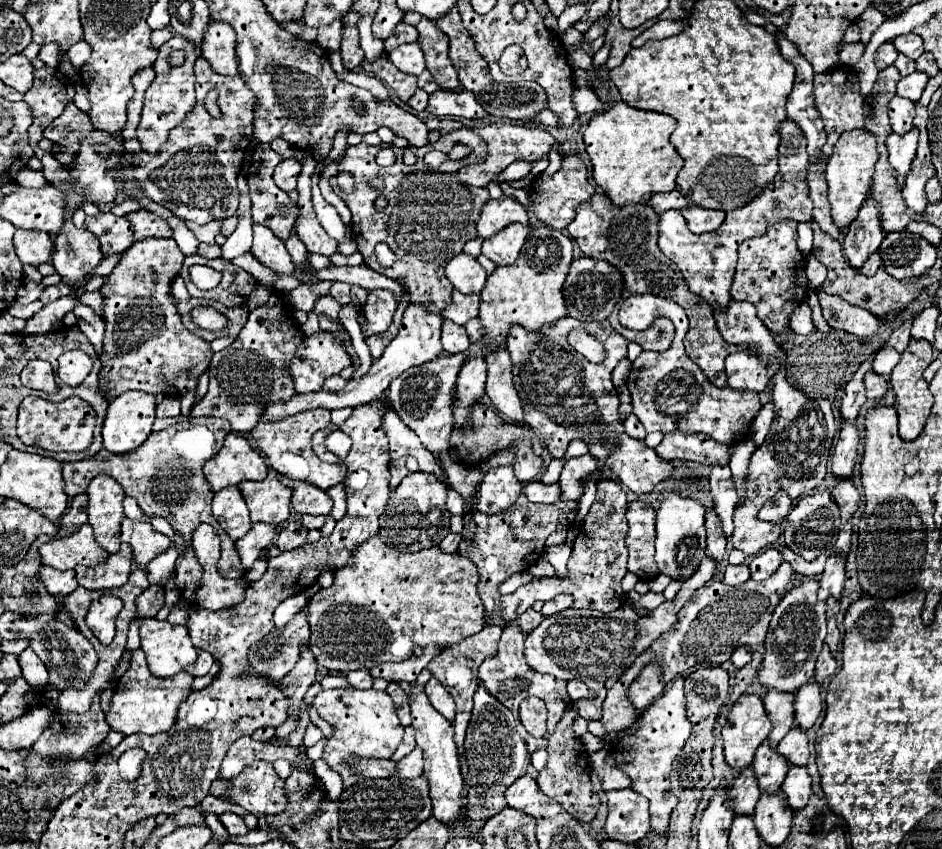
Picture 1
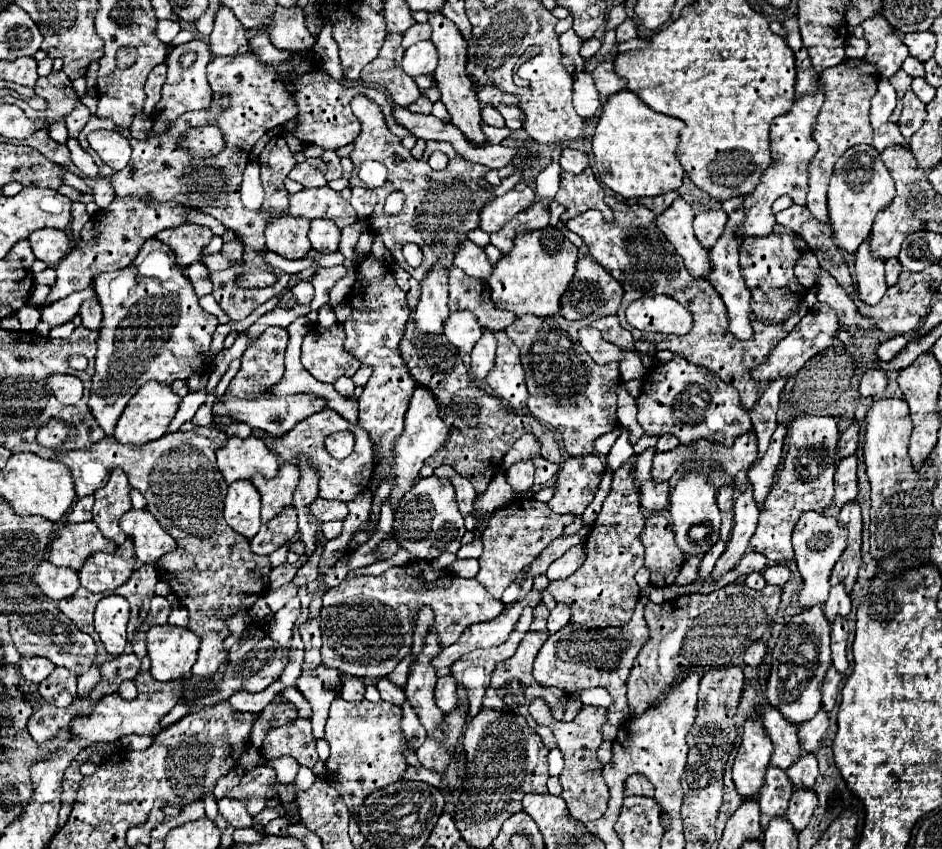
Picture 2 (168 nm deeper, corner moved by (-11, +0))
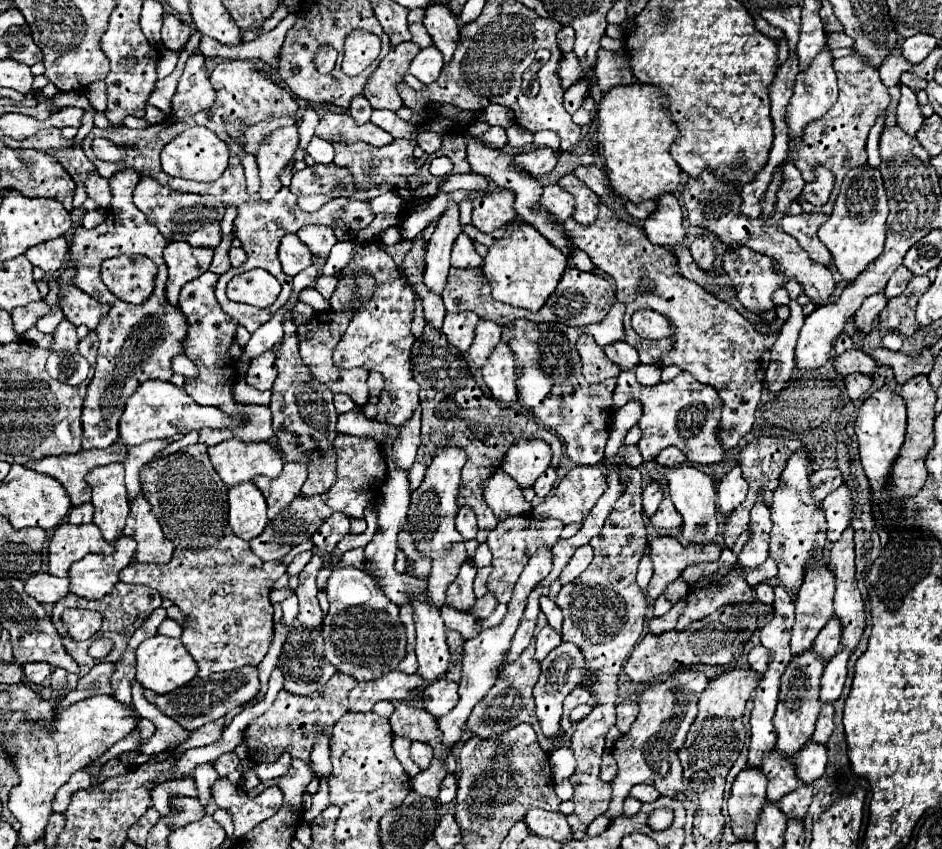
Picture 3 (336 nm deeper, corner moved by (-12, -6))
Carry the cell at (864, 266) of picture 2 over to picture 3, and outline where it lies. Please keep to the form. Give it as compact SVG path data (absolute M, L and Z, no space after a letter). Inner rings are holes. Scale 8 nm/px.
M882 292L874 294L874 296L868 296L868 300L864 300L864 304L856 310L856 316L854 316L854 328L858 332L872 332L872 324L874 320L878 318L878 314L882 312L882 308L886 306L886 298Z

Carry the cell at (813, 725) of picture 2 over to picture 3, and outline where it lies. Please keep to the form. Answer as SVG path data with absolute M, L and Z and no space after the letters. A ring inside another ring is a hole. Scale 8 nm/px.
M808 742L796 756L794 756L794 766L796 766L796 776L804 784L812 784L818 778L824 776L826 770L826 746L812 744Z

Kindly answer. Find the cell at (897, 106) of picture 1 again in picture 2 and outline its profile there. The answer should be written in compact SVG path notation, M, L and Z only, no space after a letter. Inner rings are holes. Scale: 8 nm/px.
M907 90L907 94L903 96L903 112L901 112L901 118L899 118L899 128L901 128L901 134L903 136L913 136L919 126L923 124L925 120L925 104L913 94L913 90Z

